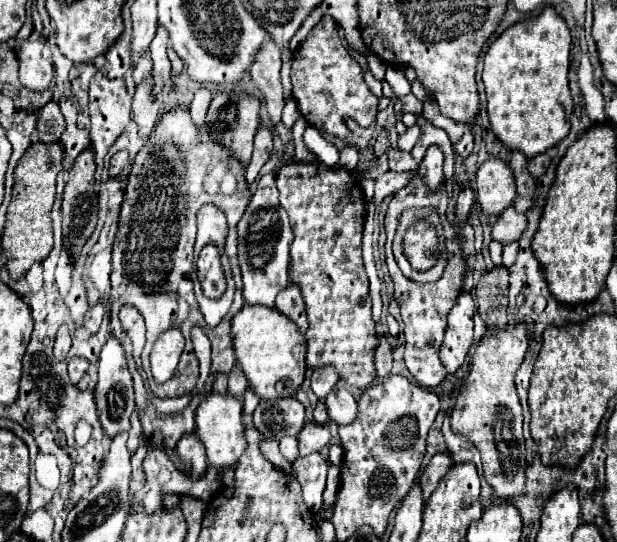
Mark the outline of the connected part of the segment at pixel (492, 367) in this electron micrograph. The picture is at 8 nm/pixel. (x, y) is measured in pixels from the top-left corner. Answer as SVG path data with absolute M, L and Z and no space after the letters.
M524 326L486 332L478 342L472 366L464 378L462 392L456 398L452 410L452 428L458 434L468 436L482 456L484 478L494 492L506 500L506 496L522 490L526 480L526 446L522 436L522 410L514 386L514 374L524 360L528 348L528 336Z

